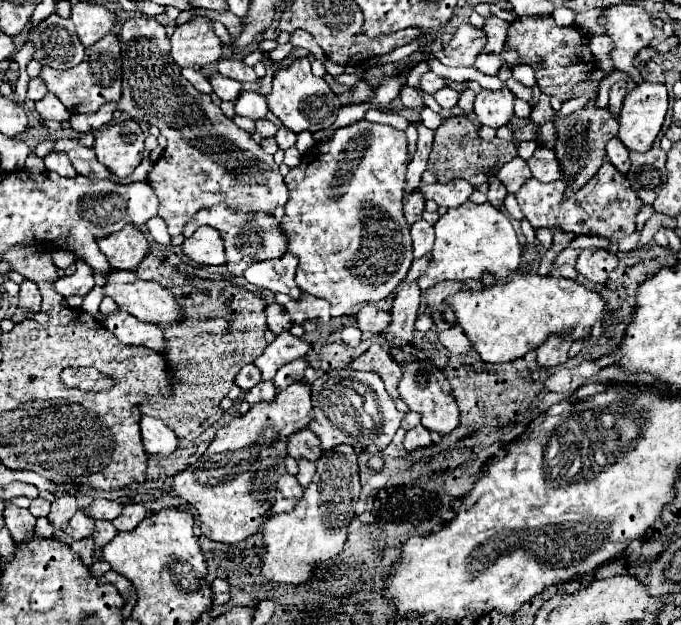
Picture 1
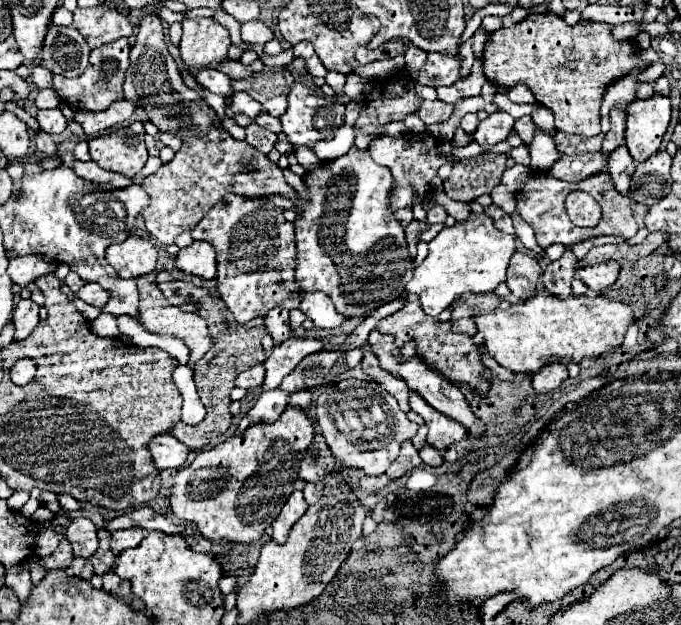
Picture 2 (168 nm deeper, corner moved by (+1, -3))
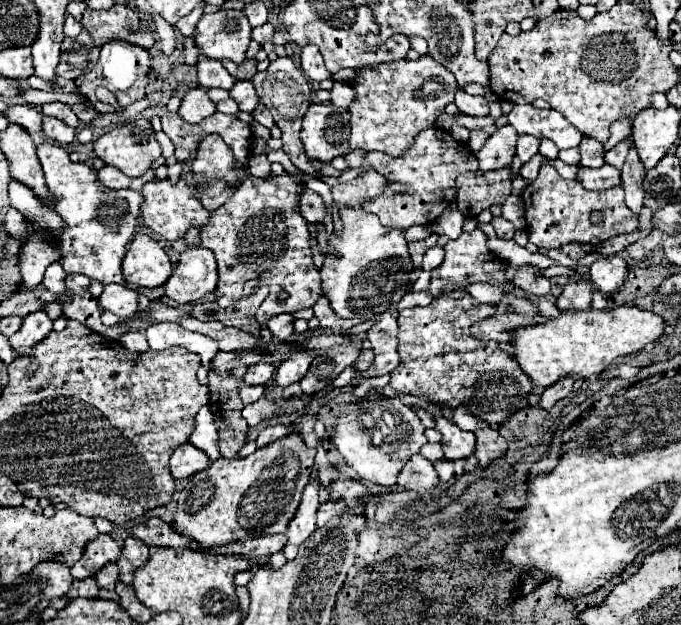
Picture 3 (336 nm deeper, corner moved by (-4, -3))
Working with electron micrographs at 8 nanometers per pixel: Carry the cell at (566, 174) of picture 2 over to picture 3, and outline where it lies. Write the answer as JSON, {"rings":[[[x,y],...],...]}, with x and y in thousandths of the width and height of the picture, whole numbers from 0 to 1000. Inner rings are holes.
{"rings":[[[885,264],[880,270],[865,270],[853,267],[850,270],[850,290],[856,293],[859,302],[874,302],[874,306],[888,306],[912,296],[912,280],[909,270]]]}

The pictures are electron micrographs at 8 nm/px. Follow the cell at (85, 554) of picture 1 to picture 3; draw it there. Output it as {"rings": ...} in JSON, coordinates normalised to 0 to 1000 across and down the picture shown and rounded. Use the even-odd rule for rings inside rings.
{"rings":[[[125,926],[125,930],[107,930],[107,939],[104,946],[98,949],[101,958],[110,958],[110,955],[125,955],[125,958],[142,958],[142,936],[140,936],[140,926]]]}

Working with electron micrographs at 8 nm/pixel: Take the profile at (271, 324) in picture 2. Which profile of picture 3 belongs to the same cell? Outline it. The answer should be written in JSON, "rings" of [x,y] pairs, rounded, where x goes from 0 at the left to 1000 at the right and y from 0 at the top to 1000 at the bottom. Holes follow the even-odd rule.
{"rings":[[[404,504],[392,517],[395,530],[410,539],[410,542],[424,542],[430,539],[430,504]]]}

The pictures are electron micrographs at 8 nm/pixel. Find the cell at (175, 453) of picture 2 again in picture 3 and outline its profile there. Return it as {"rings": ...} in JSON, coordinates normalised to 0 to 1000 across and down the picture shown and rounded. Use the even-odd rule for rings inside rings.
{"rings":[[[272,709],[272,715],[260,715],[260,722],[251,728],[251,760],[257,766],[275,766],[286,757],[307,747],[307,731],[298,722],[289,722],[280,709]]]}

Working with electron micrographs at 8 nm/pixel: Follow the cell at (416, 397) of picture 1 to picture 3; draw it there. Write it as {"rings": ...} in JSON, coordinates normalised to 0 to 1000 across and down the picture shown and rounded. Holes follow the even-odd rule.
{"rings":[[[639,667],[642,677],[642,690],[648,690],[651,696],[651,722],[653,722],[653,734],[659,738],[671,738],[671,734],[683,734],[698,722],[698,696],[677,690],[668,677],[651,670],[651,667]]]}

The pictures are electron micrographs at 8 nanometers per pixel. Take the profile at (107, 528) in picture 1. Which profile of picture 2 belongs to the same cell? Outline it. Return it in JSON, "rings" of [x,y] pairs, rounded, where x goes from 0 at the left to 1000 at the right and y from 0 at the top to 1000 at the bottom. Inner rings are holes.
{"rings":[[[144,846],[144,862],[147,862],[147,875],[132,891],[132,898],[138,904],[138,917],[153,920],[153,917],[159,917],[164,910],[164,901],[167,901],[170,888],[162,878],[162,853],[156,846]]]}

